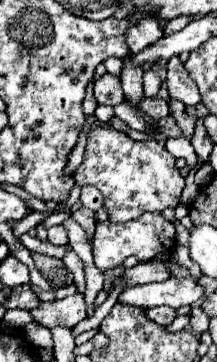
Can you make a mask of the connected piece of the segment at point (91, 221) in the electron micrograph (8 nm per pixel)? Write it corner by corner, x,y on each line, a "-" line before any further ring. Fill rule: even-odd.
82,207
72,213
71,216
80,224
80,226
82,226
82,228
84,228
89,243
92,243
96,228
95,212

